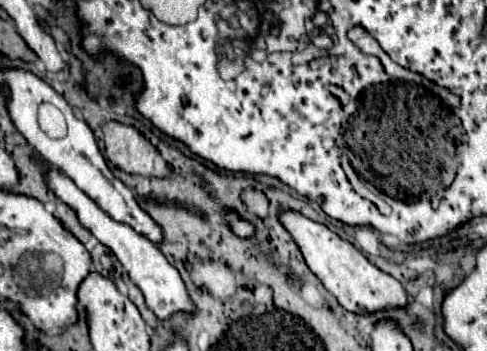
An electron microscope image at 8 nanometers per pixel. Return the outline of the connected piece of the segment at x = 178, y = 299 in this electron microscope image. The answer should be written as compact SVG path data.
M49 169L47 171L47 183L49 189L69 207L73 207L77 211L79 221L83 223L83 227L87 227L103 245L107 245L115 257L119 259L119 263L123 265L123 269L127 271L127 275L131 277L131 281L141 289L147 307L157 315L157 319L167 321L171 319L171 315L175 313L187 313L187 315L195 315L195 303L191 301L187 287L179 275L179 271L165 259L165 255L161 253L159 247L155 247L147 237L135 233L129 225L125 223L117 223L113 221L91 197L87 197L71 179L67 179L61 171Z

